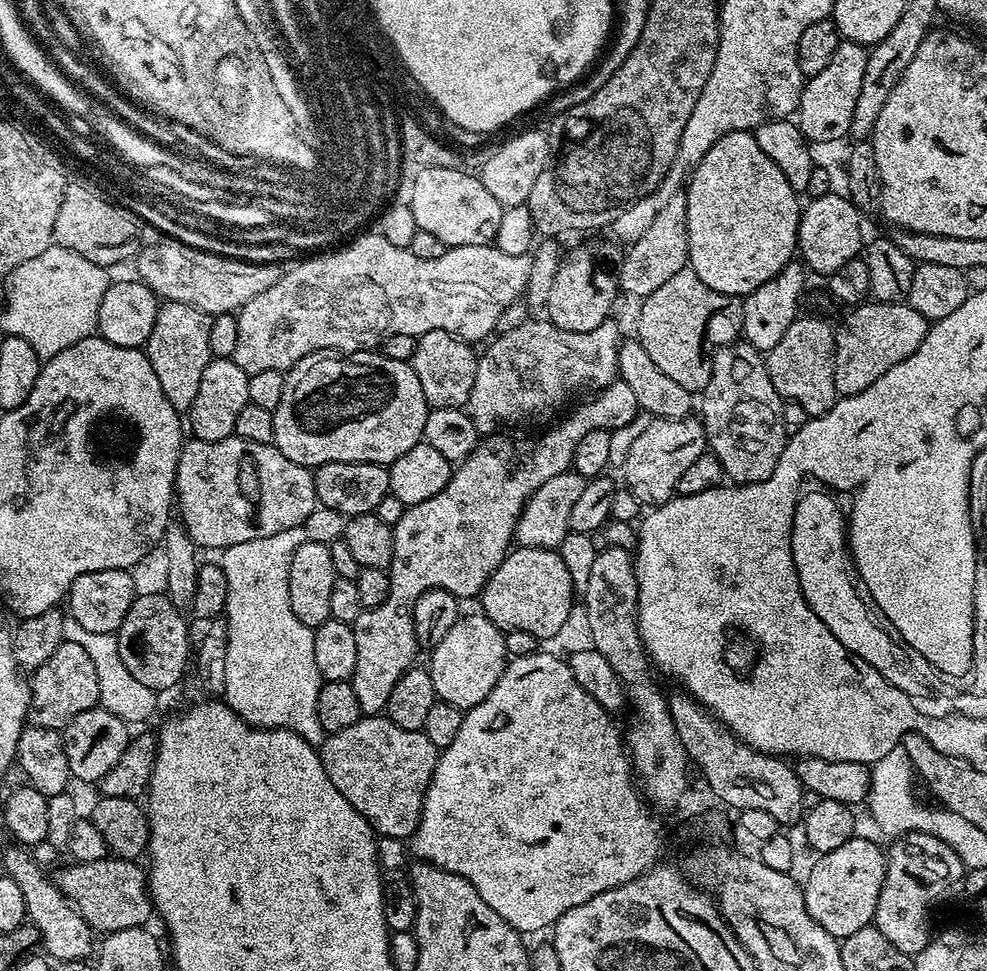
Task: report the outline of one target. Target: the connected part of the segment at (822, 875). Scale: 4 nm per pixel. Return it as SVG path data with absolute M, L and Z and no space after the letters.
M855 836L837 849L821 853L816 860L802 882L807 913L839 940L869 927L875 919L878 894L885 878L885 851L872 841Z

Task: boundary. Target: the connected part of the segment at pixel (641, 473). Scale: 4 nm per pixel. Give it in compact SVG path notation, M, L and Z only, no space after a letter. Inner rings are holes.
M670 418L651 419L634 440L622 465L624 471L625 487L639 490L638 496L641 501L649 502L649 507L657 507L670 500L676 492L678 479L683 471L706 451L704 438L704 426L696 418L685 418L681 421L674 421Z

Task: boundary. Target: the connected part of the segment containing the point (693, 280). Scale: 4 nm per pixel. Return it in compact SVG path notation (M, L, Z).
M691 266L678 270L658 290L639 301L640 317L636 320L638 341L650 354L652 362L666 374L667 378L684 386L691 394L703 393L706 382L710 382L712 361L704 353L704 339L708 332L712 336L728 336L732 327L743 325L744 306L741 297L727 296L718 290L710 290L706 282L694 274Z

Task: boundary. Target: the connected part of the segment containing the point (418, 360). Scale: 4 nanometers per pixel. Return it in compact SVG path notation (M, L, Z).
M430 330L416 337L416 349L410 361L418 382L422 382L422 394L429 408L464 408L474 386L477 353L472 353L469 341L450 334L446 330Z

